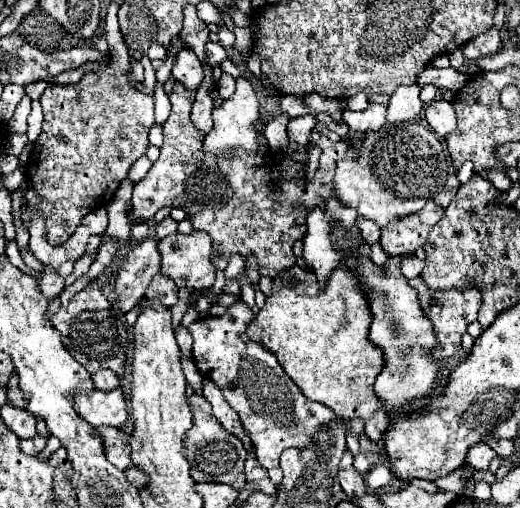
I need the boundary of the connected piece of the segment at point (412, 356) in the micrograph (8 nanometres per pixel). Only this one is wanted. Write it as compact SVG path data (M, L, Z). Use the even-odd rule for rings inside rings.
M335 192L325 200L325 208L313 208L307 212L307 232L305 232L305 248L303 258L307 268L315 272L319 286L327 286L327 280L337 268L349 270L359 278L359 284L369 302L373 322L369 328L369 342L379 346L383 352L383 370L375 380L375 394L383 402L389 414L397 414L403 406L427 398L435 388L439 388L441 364L433 356L437 346L437 338L433 332L431 320L423 314L419 306L417 294L409 280L403 278L397 262L387 262L385 266L377 266L371 260L371 246L363 242L363 236L357 228L355 210L349 206L341 206Z

